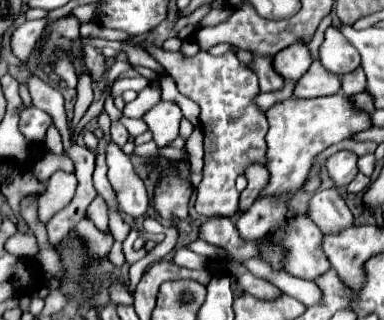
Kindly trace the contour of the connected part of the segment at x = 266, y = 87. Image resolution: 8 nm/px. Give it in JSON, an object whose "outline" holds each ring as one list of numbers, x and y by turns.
{"outline":[[255,56,255,60,249,66,255,68,255,74,259,78,261,92,275,92,275,90,281,90,283,88,283,78,273,70,271,58]]}

